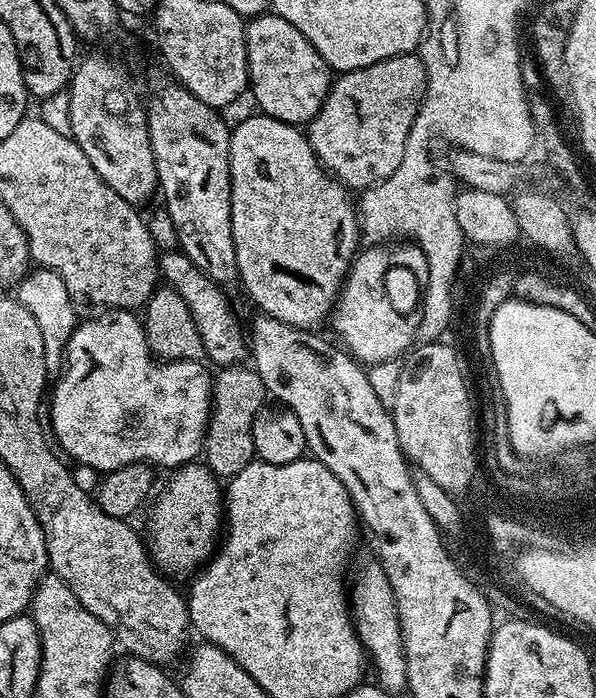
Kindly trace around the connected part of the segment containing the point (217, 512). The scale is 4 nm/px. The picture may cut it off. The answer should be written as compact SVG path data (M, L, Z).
M193 462L175 469L160 497L151 501L146 544L157 569L172 578L195 573L207 564L222 536L222 484L207 467L198 465Z

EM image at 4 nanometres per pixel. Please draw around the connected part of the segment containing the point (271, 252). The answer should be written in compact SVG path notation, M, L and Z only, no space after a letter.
M255 114L240 120L231 129L230 138L230 174L232 175L232 233L234 234L234 246L236 247L236 271L239 283L244 283L248 296L257 304L259 311L265 316L278 318L278 322L286 322L295 328L319 329L319 324L329 319L333 308L336 307L336 299L340 297L344 286L344 280L348 271L352 268L352 261L358 255L358 249L362 244L362 224L358 219L358 208L351 200L349 189L345 188L335 176L331 175L327 168L321 164L320 159L314 154L307 135L297 125L287 124L273 116Z

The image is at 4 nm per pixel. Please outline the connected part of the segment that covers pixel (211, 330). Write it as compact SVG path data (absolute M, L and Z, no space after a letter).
M164 250L158 256L158 272L164 276L169 285L176 289L177 294L190 306L190 312L194 322L198 326L198 332L202 334L204 354L210 361L213 360L216 366L236 366L240 360L249 355L250 340L246 335L246 328L240 325L232 304L223 287L215 284L211 278L202 270L198 270L190 262L190 258L179 250Z

